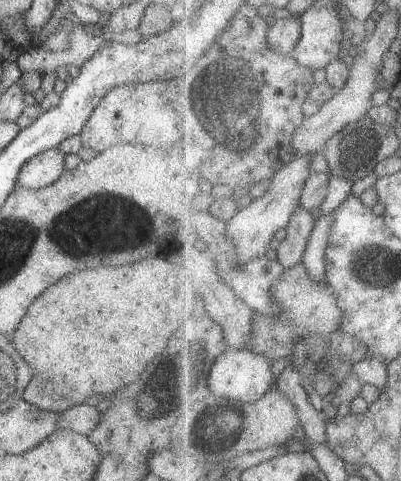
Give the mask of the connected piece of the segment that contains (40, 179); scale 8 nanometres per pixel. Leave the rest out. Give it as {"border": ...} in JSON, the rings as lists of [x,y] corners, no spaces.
{"border":[[[59,146],[46,149],[44,152],[25,161],[19,172],[17,186],[27,189],[41,189],[56,182],[64,172],[64,158]]]}

